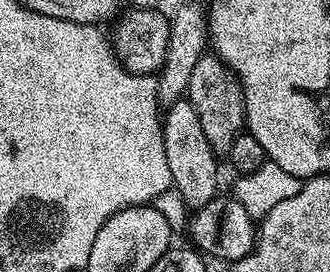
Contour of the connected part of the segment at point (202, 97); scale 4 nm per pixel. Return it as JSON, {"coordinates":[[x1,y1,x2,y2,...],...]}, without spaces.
{"coordinates":[[204,54,197,66,193,66,185,98,193,106,193,110,197,110,197,118,209,146,217,154,226,154,233,146,233,138,244,131,247,119,243,105,243,88,235,72,219,56]]}

